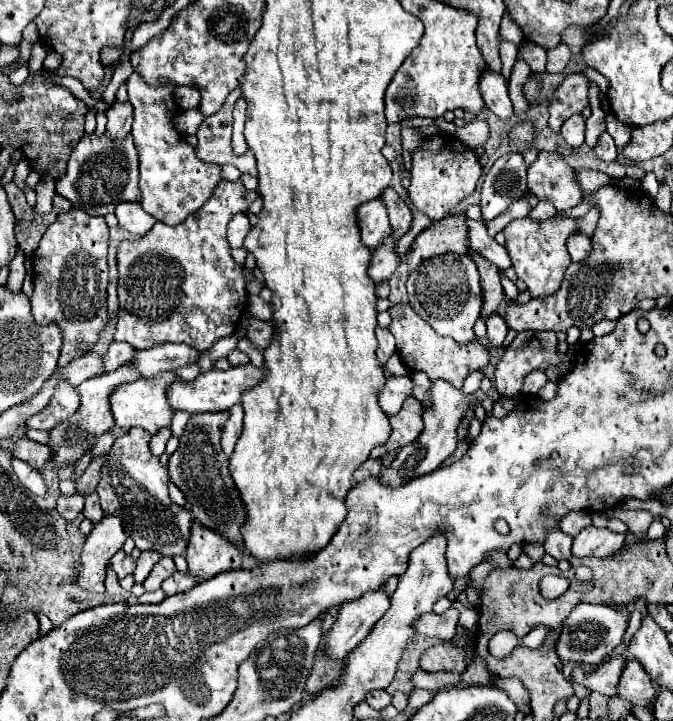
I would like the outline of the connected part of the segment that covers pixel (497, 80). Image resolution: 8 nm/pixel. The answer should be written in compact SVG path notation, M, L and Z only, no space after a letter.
M487 70L481 78L481 94L485 98L485 104L491 112L495 112L499 118L507 120L513 116L513 104L509 100L505 78L497 72Z

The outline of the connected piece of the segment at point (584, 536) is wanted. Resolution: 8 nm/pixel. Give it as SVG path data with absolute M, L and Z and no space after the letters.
M583 528L581 534L573 542L573 554L583 558L583 556L597 556L597 558L607 558L609 554L615 554L621 550L625 544L623 534L615 534L609 528Z

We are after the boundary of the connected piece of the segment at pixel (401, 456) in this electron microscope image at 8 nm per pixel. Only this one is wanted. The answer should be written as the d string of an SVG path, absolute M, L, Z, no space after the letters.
M433 380L429 388L429 406L423 406L423 414L421 414L423 426L425 426L423 432L419 434L415 442L403 446L401 452L395 456L395 460L387 468L381 470L381 480L387 486L401 486L409 482L409 478L417 478L417 476L437 470L441 462L449 458L449 454L455 452L457 442L459 442L457 440L459 422L471 408L473 400L475 400L475 394L465 394L461 388L455 388L447 380Z

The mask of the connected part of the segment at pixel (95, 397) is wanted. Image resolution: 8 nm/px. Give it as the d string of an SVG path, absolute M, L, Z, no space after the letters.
M125 364L125 366L119 366L117 370L113 372L107 372L107 374L101 374L97 378L89 378L85 380L81 386L79 386L79 392L81 392L81 406L77 410L77 414L73 414L73 418L69 422L63 422L61 426L53 428L49 432L49 438L51 438L51 446L57 450L57 456L53 458L55 460L55 466L63 466L67 464L69 460L79 460L87 450L93 448L93 444L97 442L97 438L111 430L115 426L115 418L113 418L113 412L111 412L111 406L109 406L109 396L113 394L113 390L117 390L119 386L123 384L129 384L129 382L135 382L135 380L141 380L143 376L135 370L133 364Z

